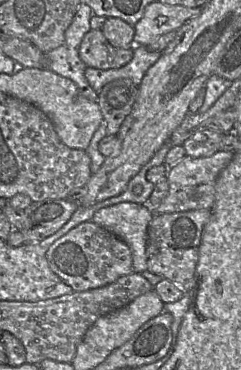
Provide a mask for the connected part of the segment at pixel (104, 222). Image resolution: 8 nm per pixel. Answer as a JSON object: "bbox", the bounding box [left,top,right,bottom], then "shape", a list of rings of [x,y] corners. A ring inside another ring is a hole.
{"bbox":[91,202,154,273],"shape":[[[121,202],[101,208],[91,221],[128,244],[133,272],[142,273],[147,270],[147,230],[154,215],[146,204]]]}

